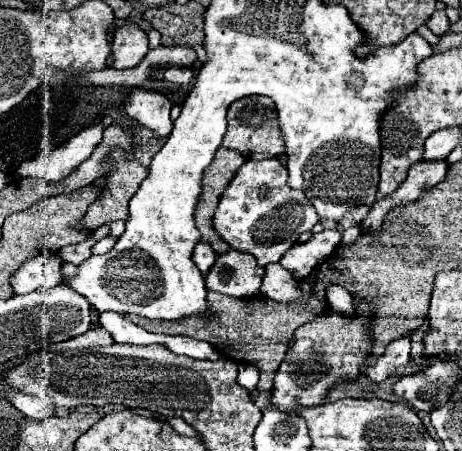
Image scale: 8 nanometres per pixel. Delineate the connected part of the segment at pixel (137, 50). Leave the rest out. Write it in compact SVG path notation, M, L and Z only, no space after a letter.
M134 22L124 24L113 34L112 66L118 69L132 68L146 56L148 50L150 46L148 46L146 32Z

